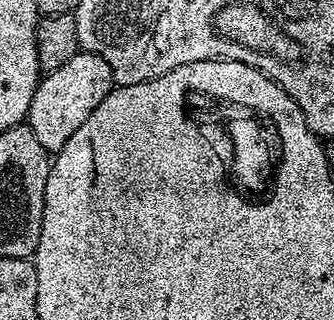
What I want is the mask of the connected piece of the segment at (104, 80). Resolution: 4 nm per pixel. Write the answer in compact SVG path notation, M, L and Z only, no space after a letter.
M79 50L75 56L68 58L68 62L64 62L64 66L45 73L39 79L25 123L30 125L32 134L36 134L40 146L44 146L46 152L57 154L64 142L68 142L68 138L72 138L72 134L84 126L88 114L92 114L92 110L104 102L115 86L108 62L96 54Z

